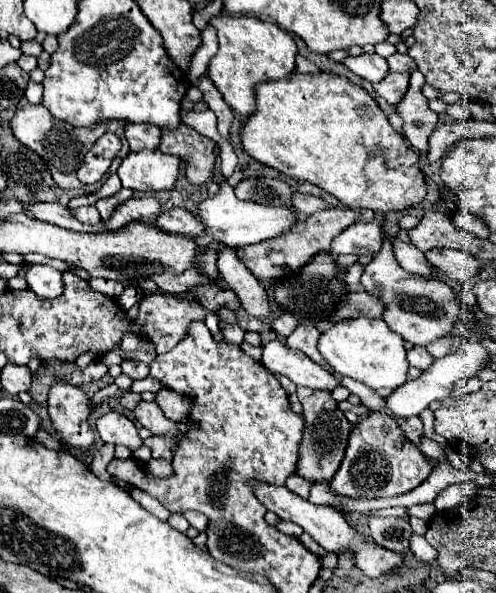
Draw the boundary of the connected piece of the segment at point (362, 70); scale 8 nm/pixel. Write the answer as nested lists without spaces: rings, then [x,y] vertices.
[[[362,54],[362,56],[358,56],[358,58],[348,56],[348,58],[344,60],[344,66],[346,66],[348,70],[352,70],[354,74],[358,74],[360,78],[372,82],[372,84],[384,80],[386,74],[390,72],[386,60],[384,60],[382,56],[378,56],[378,54]]]

